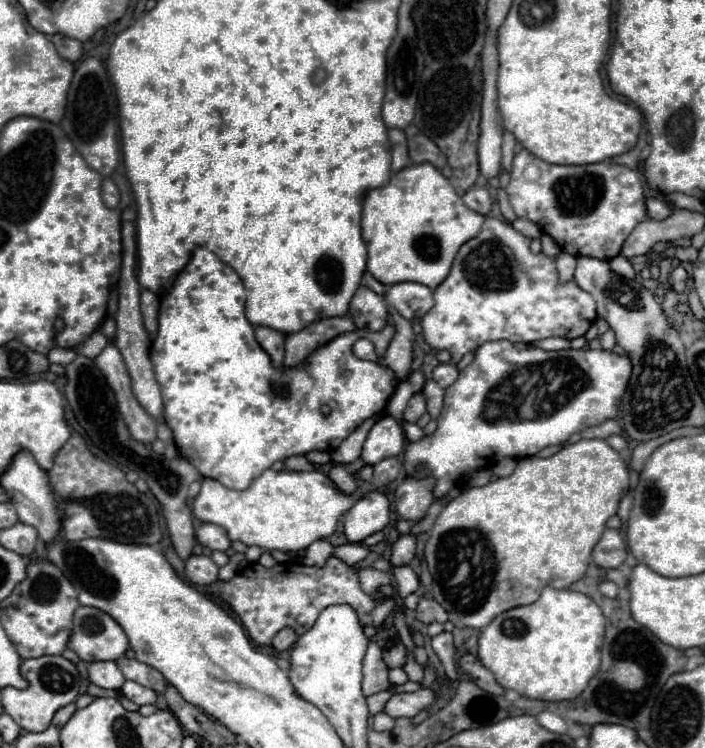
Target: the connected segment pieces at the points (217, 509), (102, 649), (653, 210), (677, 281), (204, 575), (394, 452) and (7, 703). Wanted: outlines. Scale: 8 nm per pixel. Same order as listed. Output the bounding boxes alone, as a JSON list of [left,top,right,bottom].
[[192,468,354,552],[68,606,128,662],[646,198,670,220],[670,266,686,292],[186,556,218,584],[362,414,404,464],[2,656,80,732]]

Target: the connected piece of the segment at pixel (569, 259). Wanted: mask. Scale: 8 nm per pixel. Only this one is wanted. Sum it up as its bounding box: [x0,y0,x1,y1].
[556,252,576,284]

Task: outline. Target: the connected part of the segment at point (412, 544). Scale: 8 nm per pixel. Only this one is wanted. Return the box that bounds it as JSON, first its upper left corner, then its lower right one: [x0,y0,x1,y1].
[390,534,416,566]

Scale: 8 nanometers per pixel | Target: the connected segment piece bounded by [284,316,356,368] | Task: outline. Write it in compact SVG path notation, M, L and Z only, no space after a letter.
M350 316L344 318L324 318L318 322L312 322L304 330L290 334L286 338L286 354L284 354L284 366L286 368L298 368L304 364L304 360L318 348L334 340L336 336L344 332L356 330L354 320Z

